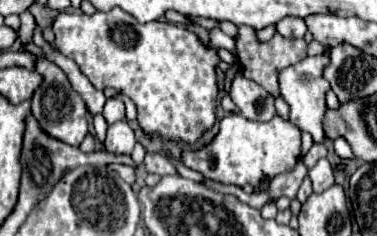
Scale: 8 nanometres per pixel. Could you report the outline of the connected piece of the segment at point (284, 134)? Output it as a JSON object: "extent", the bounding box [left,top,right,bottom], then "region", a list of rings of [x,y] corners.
{"extent":[183,114,301,186],"region":[[[227,114],[221,120],[219,134],[209,146],[197,152],[183,152],[183,162],[187,168],[199,170],[209,180],[235,186],[257,186],[267,178],[273,180],[277,174],[291,172],[299,160],[301,132],[297,126],[279,116],[269,122],[253,122],[243,118],[241,114]]]}

